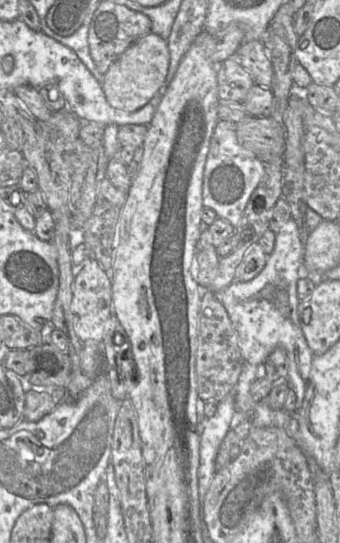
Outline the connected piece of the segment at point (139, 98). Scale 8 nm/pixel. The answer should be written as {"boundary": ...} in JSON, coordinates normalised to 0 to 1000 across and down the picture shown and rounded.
{"boundary":[[[441,59],[368,92],[303,138],[300,166],[321,193],[394,206],[426,195],[485,153],[500,114],[491,76]]]}

